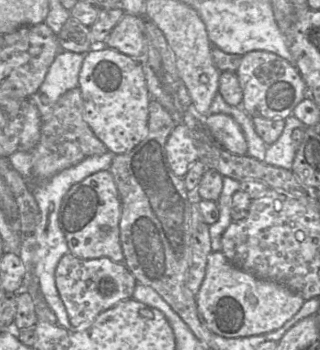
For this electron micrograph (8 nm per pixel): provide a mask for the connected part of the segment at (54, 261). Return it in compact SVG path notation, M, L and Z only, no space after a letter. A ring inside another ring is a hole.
M110 151L102 155L94 155L85 158L80 163L64 169L50 179L40 182L31 187L32 194L38 204L40 220L36 225L34 236L36 239L36 252L34 254L34 273L39 280L41 292L57 318L57 324L69 332L74 331L63 301L61 300L55 282L55 271L60 259L69 253L68 243L59 225L59 211L63 197L76 183L81 182L88 176L102 170L109 170L114 156Z

